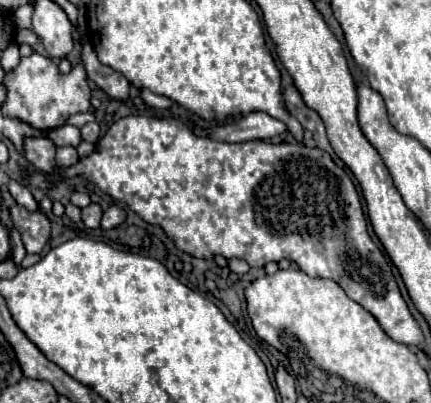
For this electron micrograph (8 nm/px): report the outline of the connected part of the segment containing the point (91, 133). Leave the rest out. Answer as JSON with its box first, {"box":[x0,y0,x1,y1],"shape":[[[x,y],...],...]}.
{"box":[81,121,99,143],"shape":[[[93,121],[93,123],[87,123],[83,129],[81,129],[81,137],[83,141],[89,141],[89,143],[97,143],[99,139],[99,125]]]}

